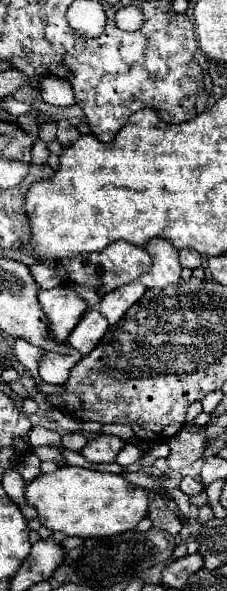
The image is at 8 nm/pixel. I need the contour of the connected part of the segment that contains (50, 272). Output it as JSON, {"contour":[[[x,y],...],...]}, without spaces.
{"contour":[[[37,263],[31,267],[31,273],[35,277],[35,281],[39,283],[41,289],[53,289],[53,287],[59,287],[61,285],[61,277],[57,277],[55,273],[55,267],[49,265],[49,263]]]}

